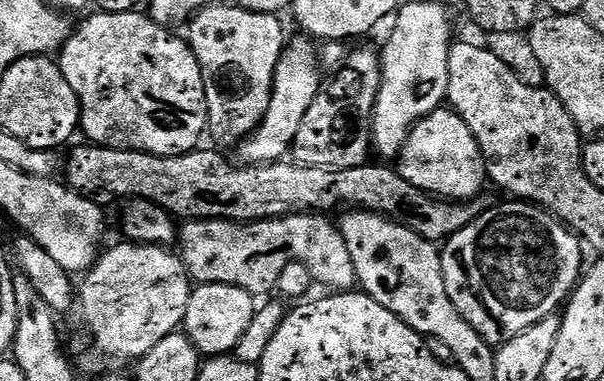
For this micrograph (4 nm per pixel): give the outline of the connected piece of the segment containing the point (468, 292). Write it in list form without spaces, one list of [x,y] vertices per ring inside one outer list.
[[[506,202],[510,203],[491,206],[479,219],[450,236],[440,251],[444,285],[452,305],[456,305],[464,321],[468,321],[468,325],[472,325],[472,329],[476,329],[476,333],[480,333],[480,337],[492,345],[507,343],[512,337],[524,333],[524,329],[536,325],[542,319],[551,318],[569,299],[570,292],[578,286],[584,271],[583,240],[565,223],[532,203]]]

